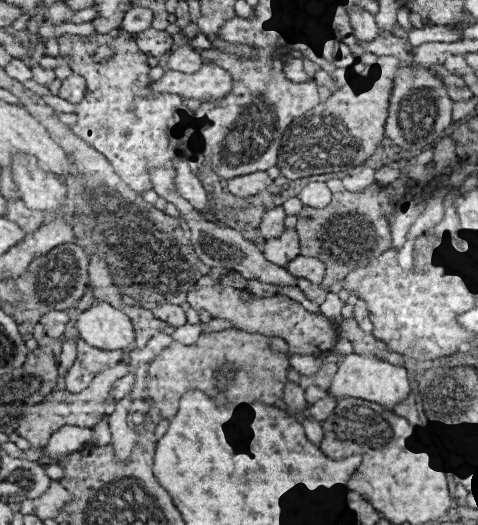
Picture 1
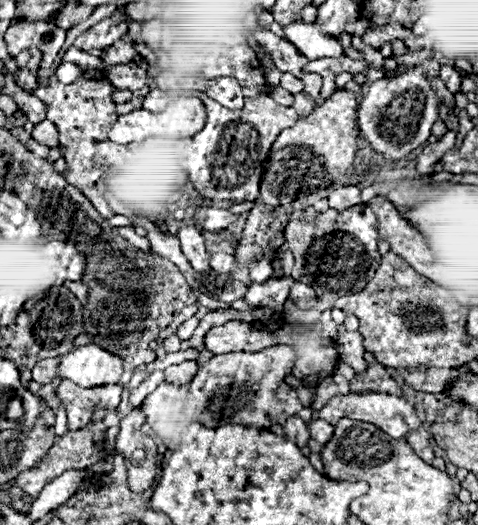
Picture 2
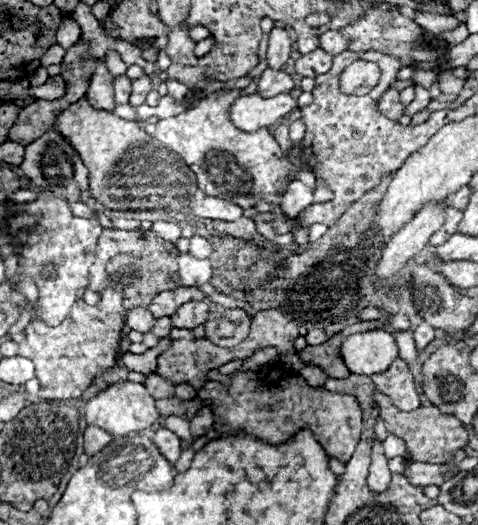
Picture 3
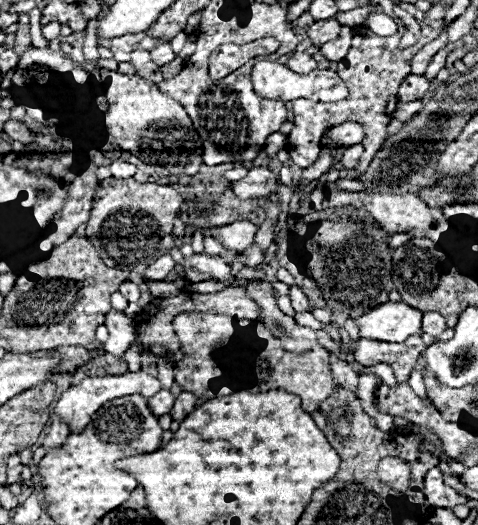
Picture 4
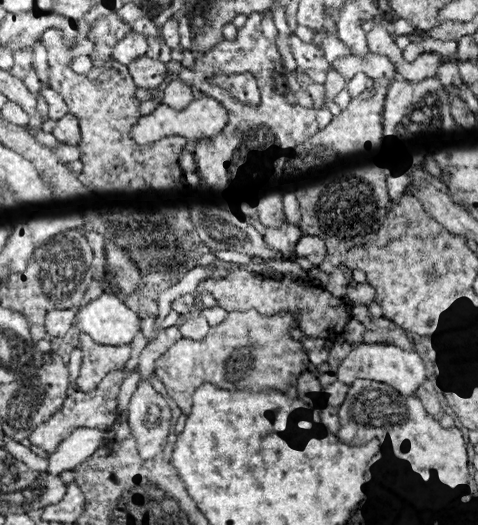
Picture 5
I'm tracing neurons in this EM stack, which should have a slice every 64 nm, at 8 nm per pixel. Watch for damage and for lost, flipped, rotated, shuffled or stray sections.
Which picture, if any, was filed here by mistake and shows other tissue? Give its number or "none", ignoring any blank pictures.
none

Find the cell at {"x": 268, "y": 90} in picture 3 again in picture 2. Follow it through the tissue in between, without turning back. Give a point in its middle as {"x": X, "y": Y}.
{"x": 155, "y": 102}

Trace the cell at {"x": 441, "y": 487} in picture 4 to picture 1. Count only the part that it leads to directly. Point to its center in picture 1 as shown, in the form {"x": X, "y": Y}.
{"x": 49, "y": 506}

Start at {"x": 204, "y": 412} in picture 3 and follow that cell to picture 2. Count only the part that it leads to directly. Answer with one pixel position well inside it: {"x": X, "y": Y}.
{"x": 295, "y": 430}

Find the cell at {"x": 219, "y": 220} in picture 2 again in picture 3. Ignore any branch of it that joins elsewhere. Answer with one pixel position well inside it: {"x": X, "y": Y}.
{"x": 217, "y": 210}

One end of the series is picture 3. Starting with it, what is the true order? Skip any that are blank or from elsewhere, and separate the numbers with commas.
3, 1, 5, 2, 4

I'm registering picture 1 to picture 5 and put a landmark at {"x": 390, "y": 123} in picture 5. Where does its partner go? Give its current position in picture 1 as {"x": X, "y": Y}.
{"x": 391, "y": 96}

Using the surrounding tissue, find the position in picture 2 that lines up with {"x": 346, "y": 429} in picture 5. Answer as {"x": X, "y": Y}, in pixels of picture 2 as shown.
{"x": 333, "y": 467}

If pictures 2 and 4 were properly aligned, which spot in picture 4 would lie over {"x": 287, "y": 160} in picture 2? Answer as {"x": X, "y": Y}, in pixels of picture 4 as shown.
{"x": 171, "y": 132}

